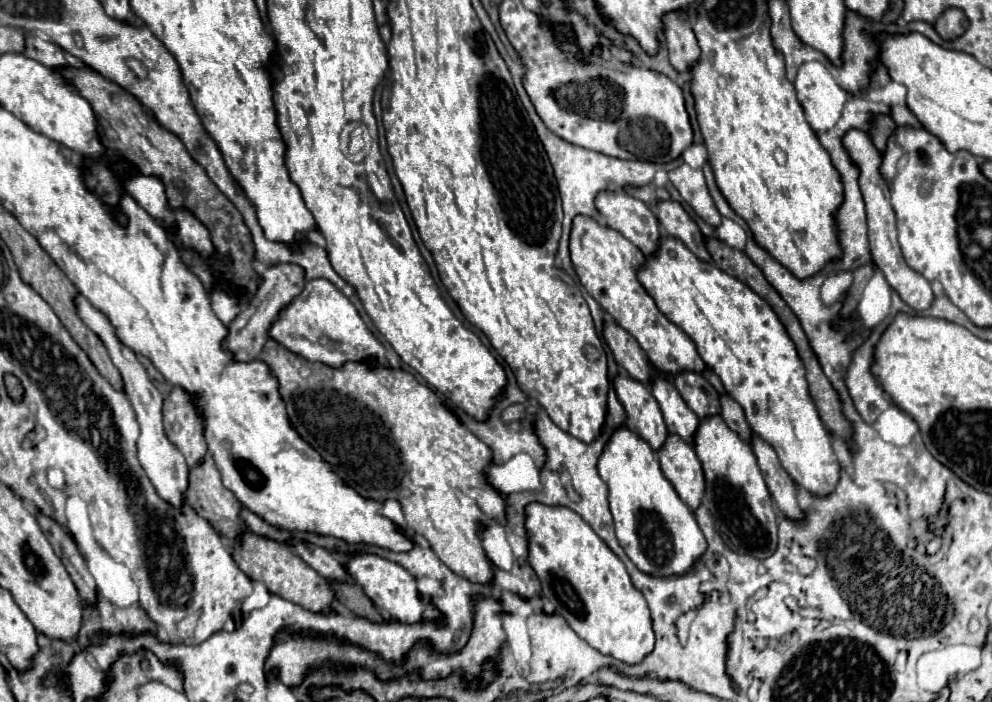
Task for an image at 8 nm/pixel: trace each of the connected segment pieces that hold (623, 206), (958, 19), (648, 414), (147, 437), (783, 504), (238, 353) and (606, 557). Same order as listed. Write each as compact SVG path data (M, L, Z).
M604 190L598 192L594 204L606 224L612 230L620 232L624 238L628 238L634 246L638 246L644 256L650 256L658 250L658 218L642 200L626 192Z
M948 8L934 22L934 28L944 40L954 40L954 38L958 38L958 36L962 36L966 32L968 18L960 8Z
M618 374L614 378L614 390L626 410L626 426L638 432L638 436L642 436L652 446L652 450L658 450L664 444L668 432L662 410L654 400L648 384L632 376Z
M78 294L74 298L74 304L76 304L76 312L78 316L82 318L82 322L98 334L98 338L104 342L114 366L120 370L120 376L122 376L122 382L124 382L124 392L136 412L136 420L140 424L140 438L138 438L138 460L142 464L142 468L146 470L150 482L154 484L156 492L166 500L170 502L172 506L180 508L182 500L184 500L184 494L186 494L186 488L188 488L188 466L184 462L184 456L178 452L178 448L174 448L174 444L166 438L166 432L164 432L164 424L162 424L162 402L164 402L164 396L162 392L152 384L152 380L148 378L146 374L146 368L138 362L136 354L124 346L116 332L114 332L114 326L110 324L110 320L106 318L106 314L102 314L98 308L94 308L82 294Z
M752 432L750 446L754 448L754 454L758 458L758 466L762 468L762 476L766 480L766 486L770 488L770 494L772 494L778 510L782 512L782 516L792 518L792 520L804 518L804 512L796 500L794 482L788 476L788 472L782 468L774 448L768 442L764 442L760 436L756 436L754 432Z
M276 264L262 274L262 284L254 296L242 306L240 314L230 322L228 336L222 340L222 350L232 356L234 362L252 362L260 356L262 346L268 340L270 326L278 320L280 312L302 292L304 288L304 268L296 264Z
M532 502L524 508L524 512L524 528L530 542L528 562L542 584L542 596L548 598L554 604L556 612L568 620L570 628L592 648L628 664L636 664L646 654L650 654L650 648L654 648L654 630L650 624L648 604L630 582L622 560L604 544L602 538L598 538L598 534L574 510L566 506L546 506L540 502Z

